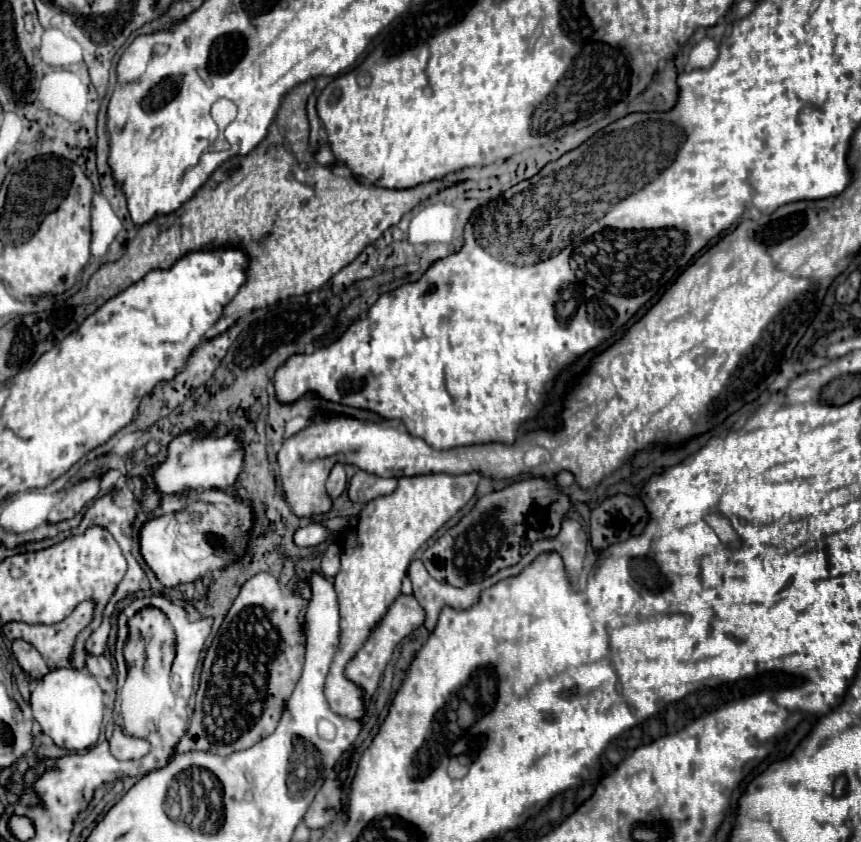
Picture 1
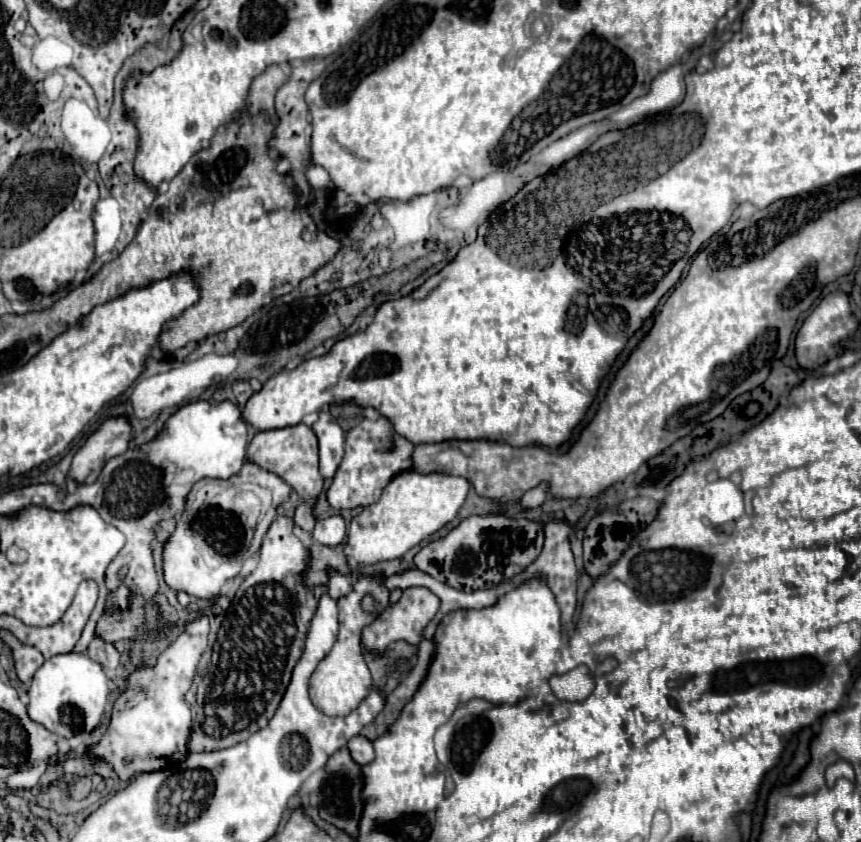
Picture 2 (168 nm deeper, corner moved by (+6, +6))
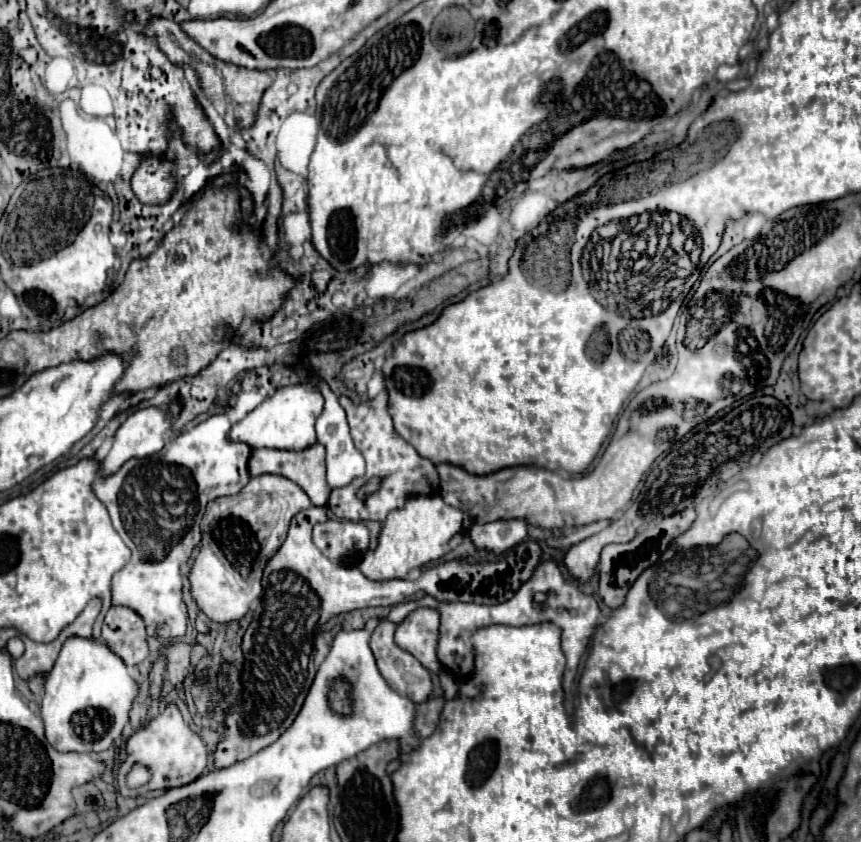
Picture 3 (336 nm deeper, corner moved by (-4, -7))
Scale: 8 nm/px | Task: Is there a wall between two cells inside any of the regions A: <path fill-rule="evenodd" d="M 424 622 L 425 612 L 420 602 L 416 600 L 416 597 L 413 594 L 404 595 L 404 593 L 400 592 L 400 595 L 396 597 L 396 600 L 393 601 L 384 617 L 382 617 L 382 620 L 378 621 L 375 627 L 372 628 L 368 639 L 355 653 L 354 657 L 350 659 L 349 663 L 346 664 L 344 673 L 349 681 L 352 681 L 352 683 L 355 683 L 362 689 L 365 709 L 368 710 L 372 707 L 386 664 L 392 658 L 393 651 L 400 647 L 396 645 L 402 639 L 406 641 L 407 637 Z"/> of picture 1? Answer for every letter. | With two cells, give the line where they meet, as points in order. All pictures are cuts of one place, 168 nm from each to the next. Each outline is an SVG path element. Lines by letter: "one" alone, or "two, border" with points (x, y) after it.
A: one

